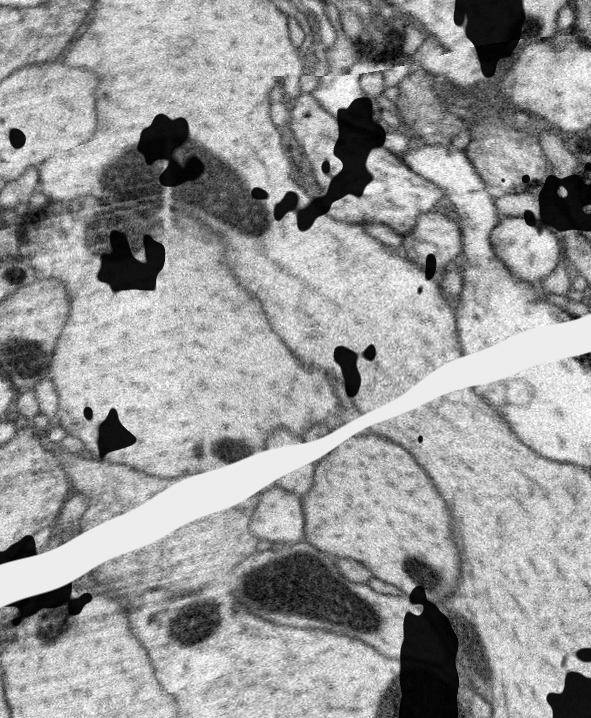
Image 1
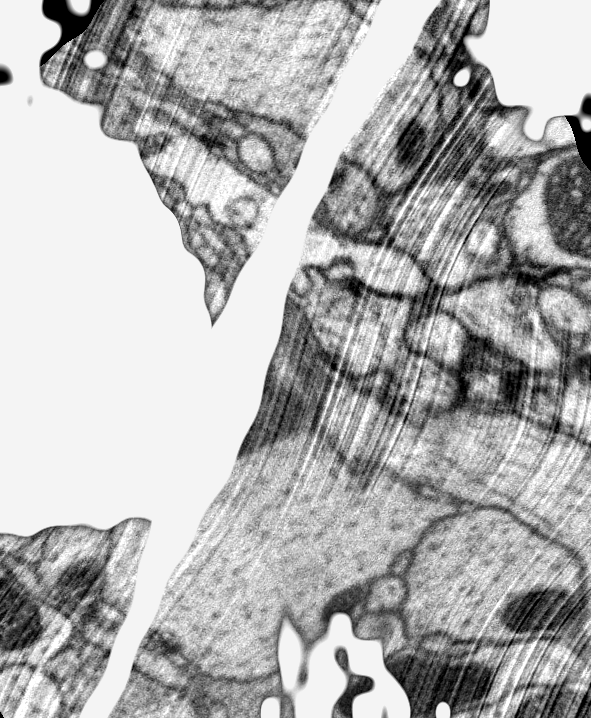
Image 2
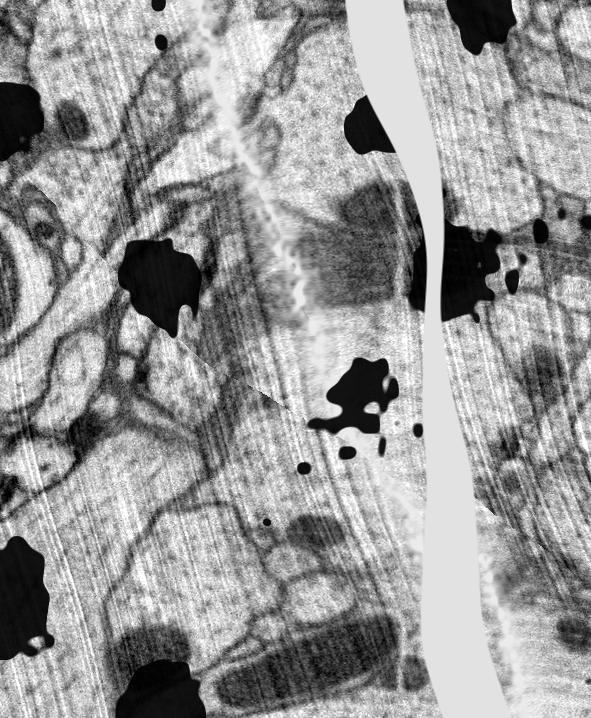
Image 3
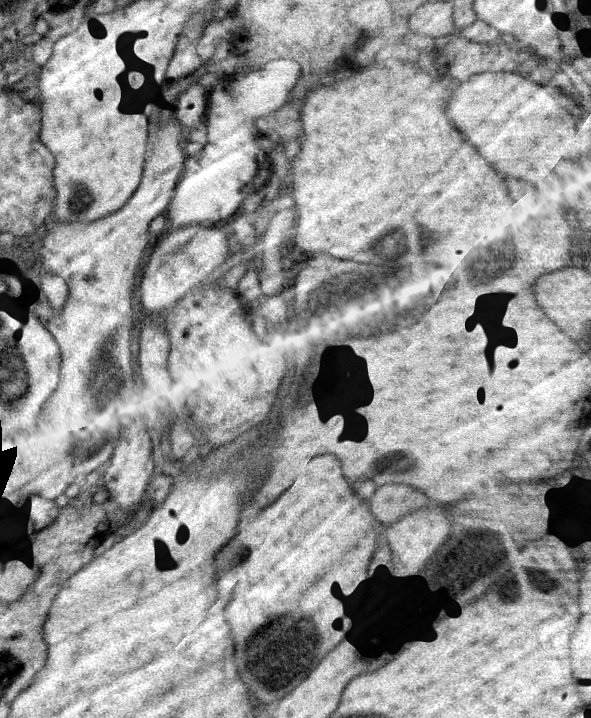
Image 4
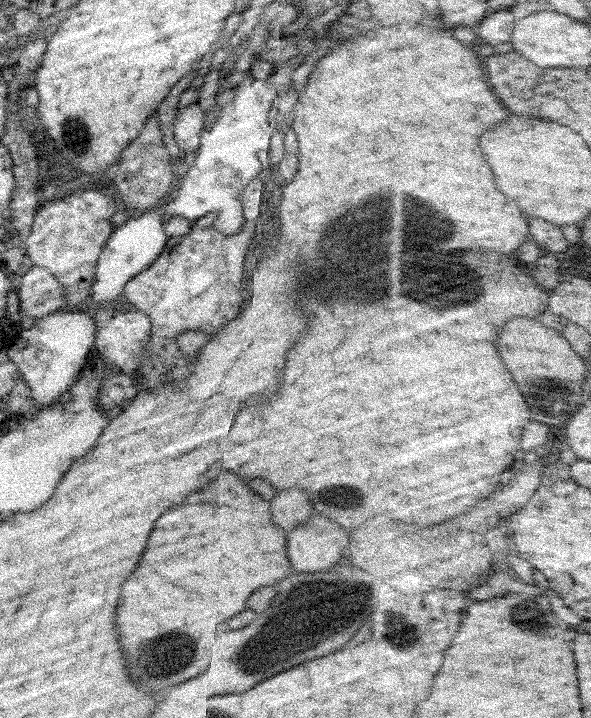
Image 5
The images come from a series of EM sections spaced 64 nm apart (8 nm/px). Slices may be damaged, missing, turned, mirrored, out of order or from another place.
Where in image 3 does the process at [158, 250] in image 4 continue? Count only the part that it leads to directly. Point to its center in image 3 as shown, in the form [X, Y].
[79, 366]

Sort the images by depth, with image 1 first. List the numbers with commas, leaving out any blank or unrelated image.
1, 5, 2, 3, 4

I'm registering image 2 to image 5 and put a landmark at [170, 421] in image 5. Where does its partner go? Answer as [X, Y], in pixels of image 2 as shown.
[448, 436]

